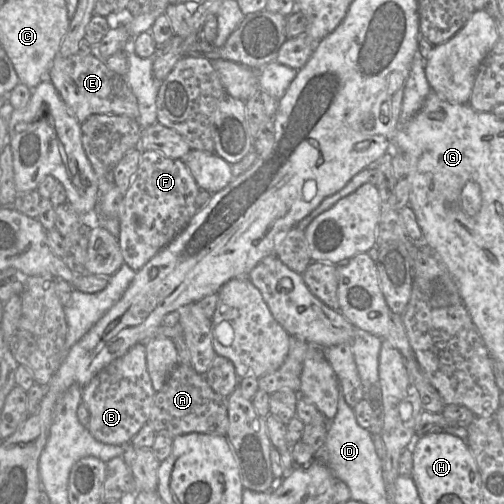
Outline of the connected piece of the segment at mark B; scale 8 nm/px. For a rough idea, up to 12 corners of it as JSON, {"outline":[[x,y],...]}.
{"outline":[[145,343],[82,388],[90,434],[125,446],[155,393]]}

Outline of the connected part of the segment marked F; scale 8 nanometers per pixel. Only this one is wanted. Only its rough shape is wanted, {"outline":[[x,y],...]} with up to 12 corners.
{"outline":[[141,151],[118,215],[139,271],[198,212],[182,159]]}

